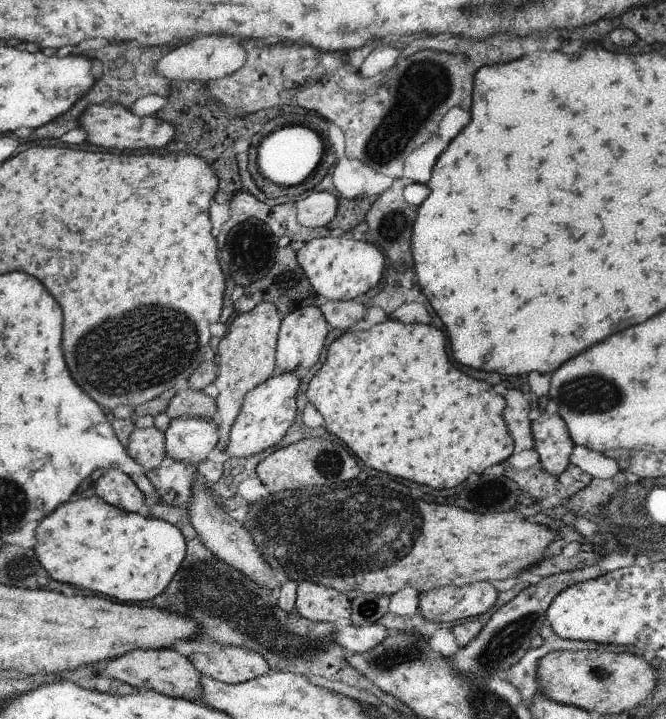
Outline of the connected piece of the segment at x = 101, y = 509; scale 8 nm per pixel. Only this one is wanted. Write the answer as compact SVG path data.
M89 496L81 500L71 498L37 524L39 526L35 530L35 556L51 578L89 590L83 594L101 594L117 602L145 602L157 596L177 574L187 554L187 544L179 528L167 524L165 520L141 516L137 512L123 512L103 502L99 496Z

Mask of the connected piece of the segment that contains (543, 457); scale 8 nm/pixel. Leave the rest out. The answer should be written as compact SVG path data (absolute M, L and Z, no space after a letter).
M541 412L531 422L531 432L543 470L547 470L551 476L565 472L565 468L571 464L569 458L575 448L565 420L557 412Z

